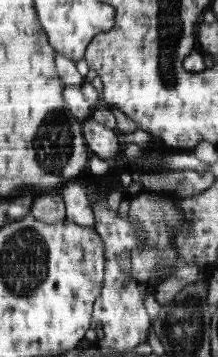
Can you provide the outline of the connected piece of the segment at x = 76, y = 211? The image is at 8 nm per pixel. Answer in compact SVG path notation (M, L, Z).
M69 182L67 186L63 186L63 190L59 191L63 201L65 201L66 220L85 226L85 228L94 228L95 215L91 208L90 200L87 199L85 186L78 182Z

